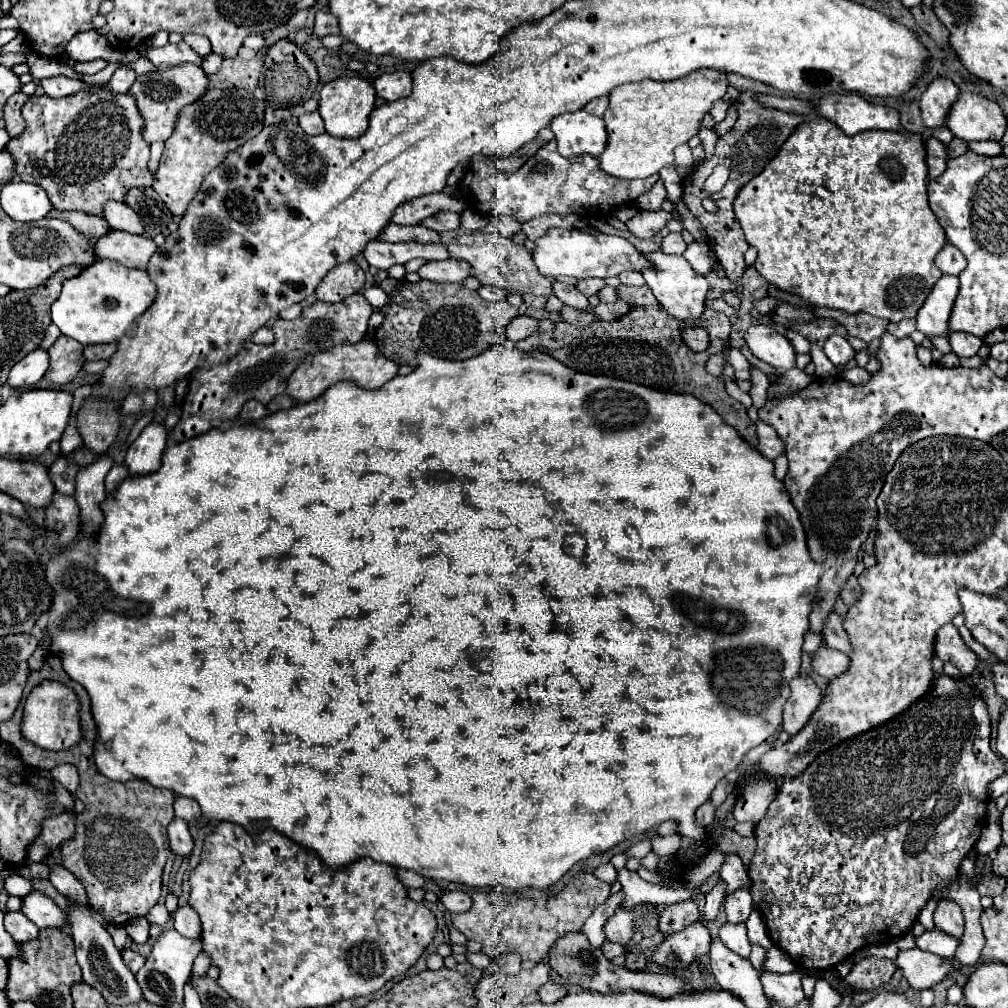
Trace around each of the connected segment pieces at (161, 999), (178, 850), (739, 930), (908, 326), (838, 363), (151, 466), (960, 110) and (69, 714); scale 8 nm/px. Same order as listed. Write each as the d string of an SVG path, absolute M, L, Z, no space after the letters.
M168 930L164 932L152 946L150 956L146 958L144 966L138 970L136 980L142 988L142 994L148 1002L152 1004L162 1004L162 1006L176 1006L182 1004L184 994L182 988L184 984L190 980L190 970L192 970L192 962L194 958L200 954L202 950L202 942L200 940L188 940L184 936L180 936L176 930Z
M174 818L168 824L168 840L170 840L170 850L180 856L188 856L194 848L192 836L188 832L188 824L180 818Z
M726 922L722 928L720 928L720 940L732 950L736 952L738 956L742 958L748 958L750 956L750 942L748 942L748 936L746 936L746 924L730 924Z
M904 320L904 322L898 322L898 324L888 324L888 332L896 338L906 338L910 336L912 332L916 330L916 320Z
M834 336L834 338L828 338L828 342L824 344L824 354L830 358L830 362L832 362L836 368L842 368L842 366L846 366L850 360L854 360L856 350L848 344L846 338Z
M148 424L140 436L130 444L124 464L130 474L150 474L160 468L160 458L166 448L166 428L162 424Z
M962 92L946 116L946 128L960 140L1000 140L1006 130L1002 108L980 94Z
M52 680L40 682L40 686L36 686L26 700L22 734L30 738L30 742L46 750L64 750L74 746L80 740L80 716L78 716L76 694L60 682L52 682Z

